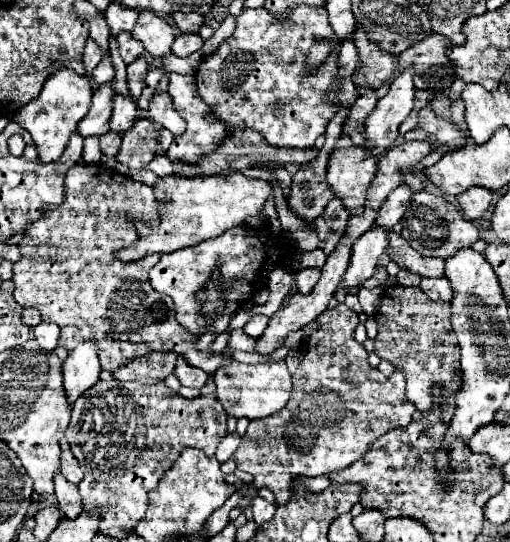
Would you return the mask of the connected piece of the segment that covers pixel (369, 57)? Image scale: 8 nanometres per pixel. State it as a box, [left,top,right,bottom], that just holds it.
[354,28,396,88]

